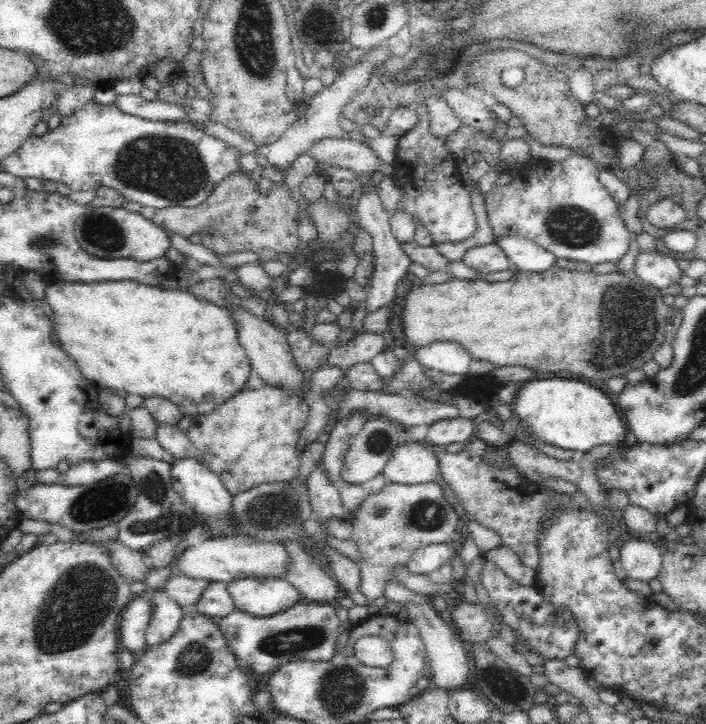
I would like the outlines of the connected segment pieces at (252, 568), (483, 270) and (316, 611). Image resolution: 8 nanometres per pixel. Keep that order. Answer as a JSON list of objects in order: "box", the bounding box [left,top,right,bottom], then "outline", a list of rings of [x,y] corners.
[{"box":[174,535,290,583],"outline":[[[226,535],[205,539],[198,546],[188,545],[174,562],[182,576],[229,583],[249,576],[274,575],[282,578],[290,557],[284,545],[256,541],[249,536]]]},{"box":[461,242,511,275],"outline":[[[494,242],[492,244],[484,244],[484,246],[476,246],[470,248],[461,261],[476,272],[483,275],[492,272],[500,272],[500,270],[508,269],[511,262],[506,258],[501,248]]]},{"box":[213,601,341,674],"outline":[[[298,601],[270,616],[255,616],[236,609],[227,616],[214,617],[213,620],[221,627],[230,650],[234,651],[241,664],[250,666],[260,674],[275,671],[279,666],[294,660],[330,660],[340,635],[341,622],[337,615],[337,604],[324,601],[309,601],[306,604]]]}]

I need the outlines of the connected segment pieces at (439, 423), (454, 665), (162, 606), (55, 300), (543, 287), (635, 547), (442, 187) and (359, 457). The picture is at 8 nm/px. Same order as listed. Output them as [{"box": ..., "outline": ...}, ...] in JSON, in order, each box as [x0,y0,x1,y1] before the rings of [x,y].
[{"box":[424,415,474,447],"outline":[[[460,415],[454,418],[441,418],[431,422],[426,430],[424,441],[445,447],[452,442],[465,442],[474,434],[472,419]]]},{"box":[384,581,470,691],"outline":[[[400,581],[386,584],[384,596],[386,600],[399,602],[400,608],[407,608],[409,620],[421,630],[422,640],[426,645],[426,662],[431,668],[429,675],[431,684],[447,691],[462,688],[470,675],[470,652],[464,647],[465,641],[459,637],[456,629],[452,625],[449,626],[441,618],[440,612],[434,609],[431,598],[410,591]]]},{"box":[142,587,184,646],"outline":[[[148,587],[148,590],[143,592],[142,595],[149,600],[152,612],[152,618],[148,622],[144,638],[144,645],[152,646],[172,636],[178,630],[180,620],[182,620],[184,614],[182,607],[168,597],[164,588]]]},{"box":[43,280,251,417],"outline":[[[135,280],[102,281],[102,282],[68,282],[58,281],[46,286],[43,301],[48,306],[48,320],[51,324],[51,336],[55,342],[70,357],[76,365],[79,374],[86,380],[95,383],[95,386],[124,390],[127,394],[139,394],[142,397],[158,395],[170,399],[179,408],[180,413],[192,417],[196,414],[209,413],[216,405],[222,404],[227,398],[238,393],[241,386],[248,381],[248,370],[251,368],[244,349],[237,341],[237,330],[232,324],[231,314],[224,306],[201,301],[188,290],[165,290],[160,287],[149,286]]]},{"box":[400,265,672,380],"outline":[[[553,265],[548,270],[544,270],[539,273],[530,273],[530,272],[519,272],[516,278],[510,279],[508,281],[504,282],[489,282],[486,279],[457,279],[454,278],[452,280],[448,280],[448,282],[442,282],[440,284],[422,284],[419,281],[416,281],[412,288],[410,288],[410,291],[406,294],[406,298],[404,298],[404,304],[402,306],[402,312],[400,316],[400,326],[402,328],[402,334],[404,335],[404,338],[415,348],[418,349],[421,346],[426,346],[426,344],[432,344],[432,342],[455,342],[456,344],[460,344],[462,348],[466,348],[468,350],[468,354],[472,356],[472,360],[486,360],[486,362],[492,362],[494,364],[495,368],[501,367],[501,366],[524,366],[524,368],[530,368],[530,370],[546,370],[546,372],[572,372],[574,376],[578,376],[578,378],[581,378],[583,380],[596,380],[596,378],[602,378],[602,380],[605,380],[607,378],[610,378],[610,376],[623,376],[624,373],[627,370],[630,370],[632,368],[641,368],[641,366],[650,359],[653,358],[653,352],[654,349],[665,340],[669,339],[669,336],[666,336],[669,334],[669,332],[666,332],[666,330],[670,330],[670,325],[667,323],[667,321],[670,319],[670,316],[672,315],[672,311],[669,306],[669,301],[666,306],[666,302],[664,302],[664,298],[658,294],[658,290],[654,288],[654,286],[650,284],[644,284],[642,281],[640,281],[638,278],[632,277],[631,274],[624,273],[624,272],[612,272],[607,274],[598,274],[593,273],[591,270],[586,271],[578,271],[578,270],[564,270],[562,268],[558,268],[557,266]]]},{"box":[620,536,661,582],"outline":[[[624,536],[620,541],[620,561],[626,576],[647,582],[661,569],[661,548],[642,537]]]},{"box":[389,102,480,244],"outline":[[[419,102],[415,107],[418,122],[399,138],[396,161],[389,169],[403,192],[399,207],[408,211],[414,220],[424,223],[433,244],[466,240],[480,226],[470,193],[463,187],[457,161],[448,151],[446,138],[436,138],[430,132],[425,103]]]},{"box":[341,416,402,484],"outline":[[[373,416],[368,418],[365,425],[353,436],[350,448],[346,451],[344,466],[342,466],[341,481],[362,484],[383,472],[386,462],[394,454],[394,450],[400,446],[400,432],[402,427],[396,426],[388,418]]]}]

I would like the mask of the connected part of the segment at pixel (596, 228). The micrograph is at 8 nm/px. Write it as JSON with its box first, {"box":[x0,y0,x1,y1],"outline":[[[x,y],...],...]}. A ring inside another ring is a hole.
{"box":[484,155,630,266],"outline":[[[576,155],[570,156],[566,160],[560,162],[543,161],[532,157],[523,165],[508,169],[508,172],[510,172],[513,176],[512,184],[507,187],[502,187],[498,191],[491,189],[484,198],[488,221],[490,221],[492,231],[494,231],[494,240],[502,235],[518,234],[524,238],[529,238],[538,246],[541,246],[544,250],[551,252],[555,258],[565,258],[566,260],[573,260],[574,262],[585,262],[590,266],[594,266],[594,264],[602,264],[602,262],[624,262],[624,256],[628,254],[630,231],[626,228],[626,226],[624,226],[618,211],[616,210],[616,201],[608,194],[608,191],[604,188],[604,186],[600,184],[599,178],[597,177],[599,168],[600,166],[596,164],[596,161],[591,160],[587,156]]]}

